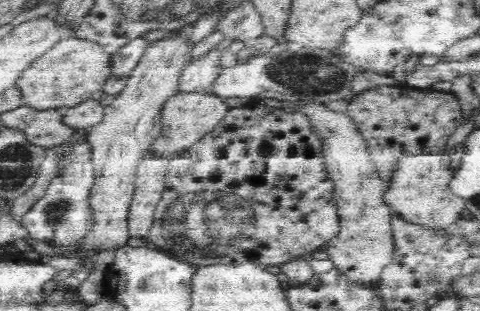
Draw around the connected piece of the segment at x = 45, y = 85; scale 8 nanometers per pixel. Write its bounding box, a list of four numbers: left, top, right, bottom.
[16,36,110,111]

